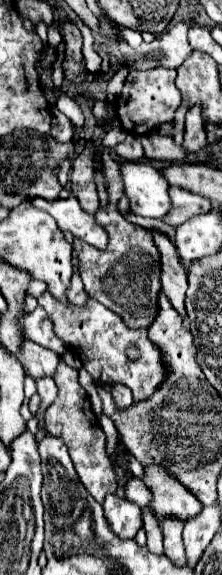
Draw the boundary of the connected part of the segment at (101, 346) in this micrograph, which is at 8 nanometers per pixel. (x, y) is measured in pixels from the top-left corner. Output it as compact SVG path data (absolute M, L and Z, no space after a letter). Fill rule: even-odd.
M45 292L39 296L39 304L47 310L57 338L61 338L71 350L77 352L85 370L93 376L97 384L125 384L133 392L133 402L149 398L165 380L165 364L161 364L161 352L153 348L151 340L147 338L147 330L131 330L115 312L105 308L93 298L87 298L85 306L69 306L55 300L53 294ZM129 344L141 346L141 358L131 362L125 358L125 348Z

